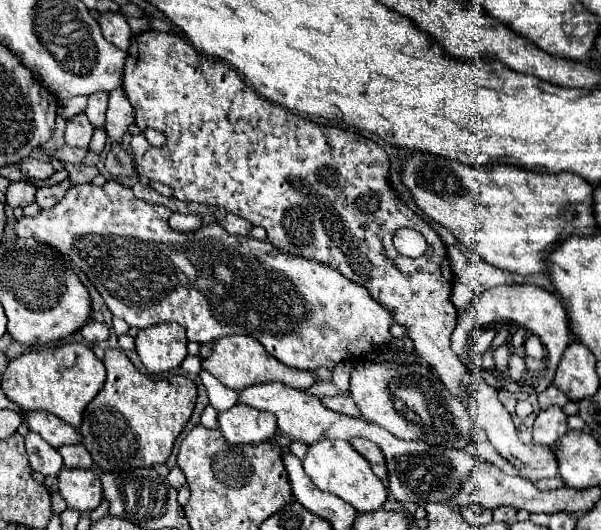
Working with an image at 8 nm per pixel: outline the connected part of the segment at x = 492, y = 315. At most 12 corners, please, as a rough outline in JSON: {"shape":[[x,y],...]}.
{"shape":[[499,285],[459,311],[451,347],[469,367],[473,329],[515,321],[541,339],[549,375],[569,345],[561,297]]}

